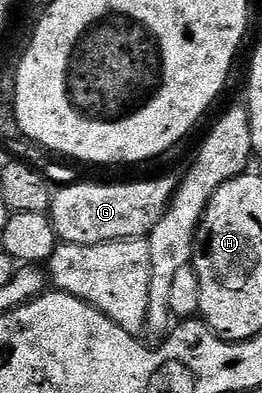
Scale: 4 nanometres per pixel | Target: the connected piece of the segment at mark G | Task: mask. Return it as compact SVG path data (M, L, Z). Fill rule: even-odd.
M168 177L157 181L124 181L121 185L99 185L96 181L68 185L52 193L52 227L57 238L66 245L101 245L131 237L144 239L158 219L162 219L176 186L177 182Z

